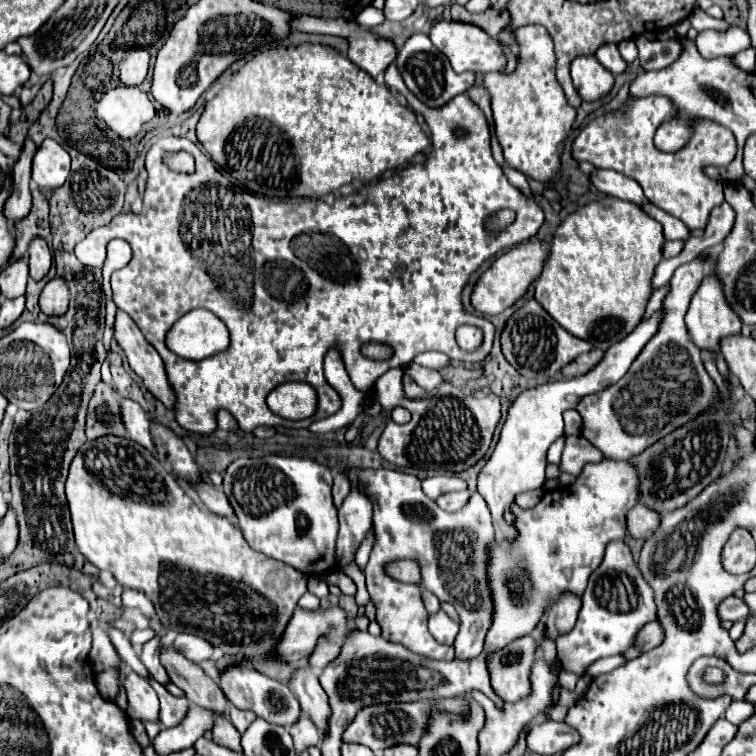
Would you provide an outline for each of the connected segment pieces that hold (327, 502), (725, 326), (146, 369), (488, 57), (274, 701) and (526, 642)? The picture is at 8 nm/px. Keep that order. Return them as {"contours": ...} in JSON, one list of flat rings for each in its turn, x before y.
{"contours":[[[264,455,240,457,232,461,224,473,224,493,232,503,248,545,268,557,280,559,310,575,328,573,334,563,334,547,338,535,338,515,332,503,332,471,330,467,304,455]],[[708,273,696,295,692,297,690,301,690,307,688,307,688,313,686,313,686,327,688,327,688,333,694,341,694,345,700,349,700,351,708,351,708,353,716,353,718,347,720,347,720,341,728,335,738,335,740,333,740,327,742,327,742,321,740,317,728,307,722,291,720,291,720,281]],[[122,311,116,313,114,337,118,345,124,349,128,363,138,377,140,375,156,375,156,377,166,375,164,361,158,355,158,351,146,341,146,337,136,327,136,323]],[[440,19,432,27,428,37,430,37,432,45,448,57,448,61,456,73,464,73,464,71,490,73,490,71,500,71,506,65,506,57,504,57,500,45,484,29,480,29,476,25,460,23,460,21,452,21,452,19]],[[234,665,234,667,224,669,224,673,220,673,220,687,222,687,224,695,228,697,228,701,234,703,238,709,248,709,248,711,256,713,256,717,266,719,268,723,288,727,288,725,294,725,300,717,300,705,298,705,298,699,292,695,292,691,288,691,288,687,284,683,266,677,264,673,256,671,254,667]],[[532,635,518,637,498,651,498,661,490,661,490,679,494,691,504,701,520,701,532,693,530,669,536,659,538,643]]]}

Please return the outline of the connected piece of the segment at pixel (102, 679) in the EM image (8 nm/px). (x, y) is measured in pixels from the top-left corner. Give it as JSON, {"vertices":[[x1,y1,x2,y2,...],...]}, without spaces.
{"vertices":[[110,667,106,671,100,671,94,675,96,679,96,687,100,691,100,695,108,701,114,701,118,691,120,691,120,673,118,667]]}

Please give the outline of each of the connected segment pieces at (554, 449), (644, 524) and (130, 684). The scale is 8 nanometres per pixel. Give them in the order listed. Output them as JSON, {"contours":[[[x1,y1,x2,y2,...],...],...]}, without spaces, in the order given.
{"contours":[[[564,435,560,439,556,439,556,443,552,443,552,447,548,449,548,463,560,463,560,455,562,455,562,449,564,449]],[[638,503,630,513,628,513,628,533,632,537,640,537,640,539,648,539,654,535,654,531,660,525,660,515,646,507,644,503]],[[130,671,124,679,124,689,128,697,128,717,140,721,158,721,160,703,156,699,156,691,144,677]]]}

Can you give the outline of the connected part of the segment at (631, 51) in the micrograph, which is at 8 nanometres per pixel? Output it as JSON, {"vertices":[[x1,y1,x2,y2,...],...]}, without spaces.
{"vertices":[[628,39,620,42,620,53,622,53,622,57,628,61,628,63,632,63,636,57,638,57,638,49,636,49,636,43,633,39]]}

